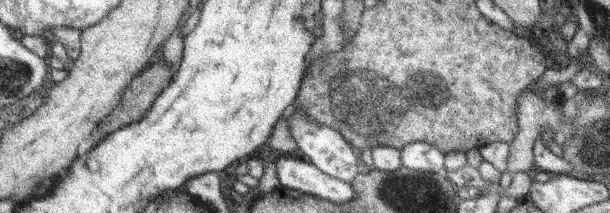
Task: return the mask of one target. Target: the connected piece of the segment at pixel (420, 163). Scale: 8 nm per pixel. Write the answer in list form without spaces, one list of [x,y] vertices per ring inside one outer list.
[[[428,142],[406,144],[400,153],[403,166],[407,168],[434,173],[444,168],[445,152]]]

